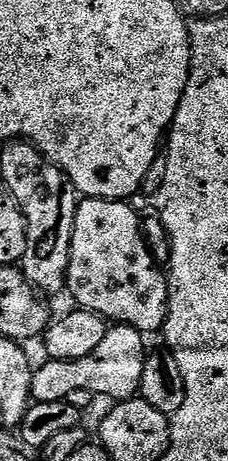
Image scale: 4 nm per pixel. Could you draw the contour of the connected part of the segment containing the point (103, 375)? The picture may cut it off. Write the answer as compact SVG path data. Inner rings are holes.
M115 324L107 328L104 339L100 339L100 347L92 351L92 355L84 355L84 359L75 361L56 361L46 359L34 370L32 397L34 401L56 403L64 401L72 391L92 391L95 398L111 397L111 402L128 401L139 396L144 375L144 363L148 356L147 338L136 327Z

